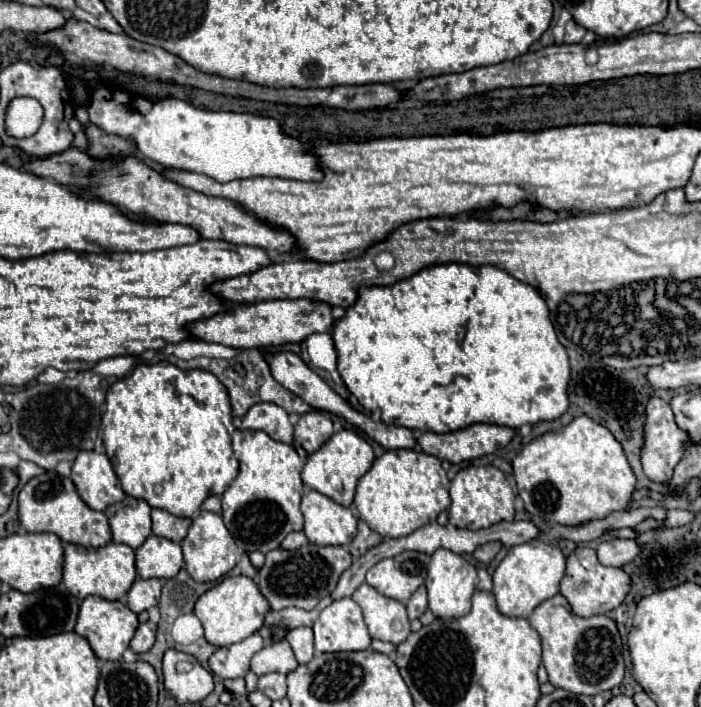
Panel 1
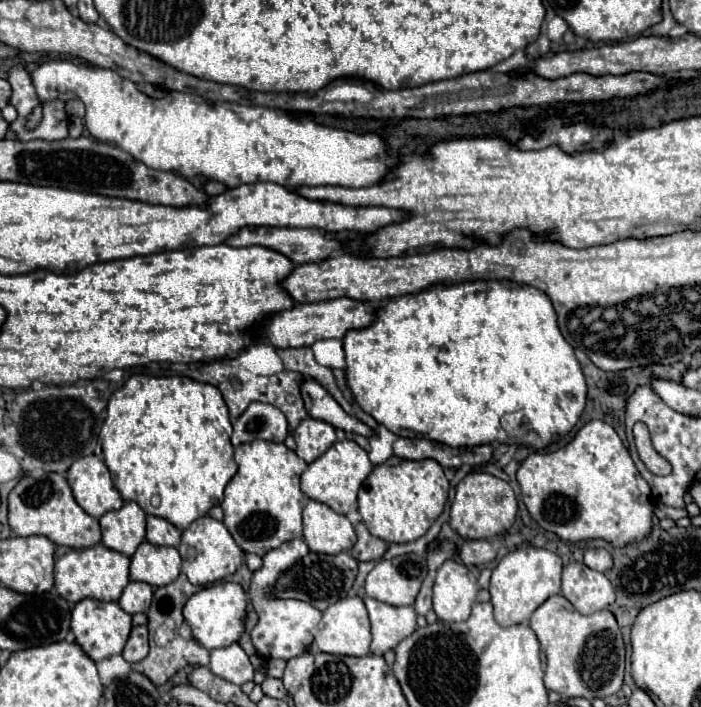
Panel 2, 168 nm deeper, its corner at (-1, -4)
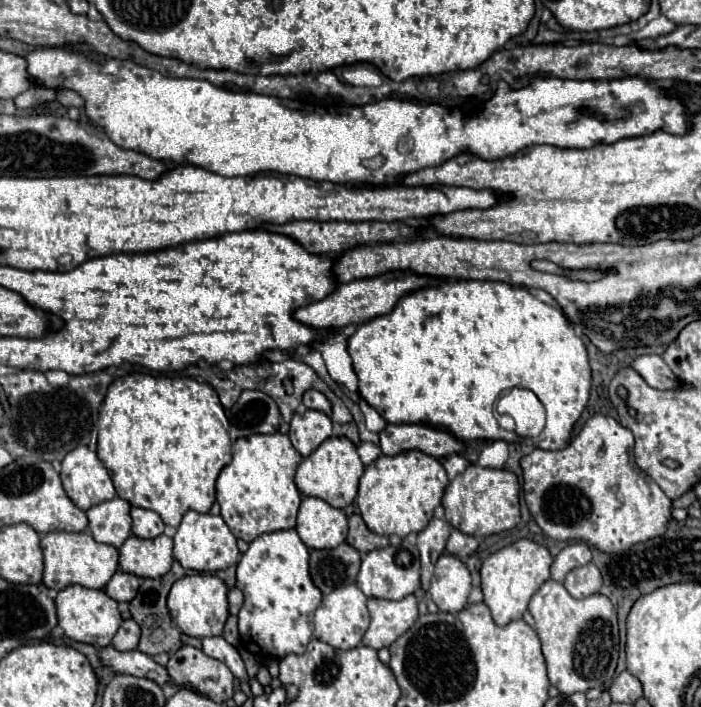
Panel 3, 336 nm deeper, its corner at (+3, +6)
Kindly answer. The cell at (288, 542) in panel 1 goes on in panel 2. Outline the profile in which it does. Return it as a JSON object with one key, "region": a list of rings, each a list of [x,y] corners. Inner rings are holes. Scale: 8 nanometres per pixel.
{"region":[[[303,539],[287,541],[281,547],[277,547],[275,551],[269,551],[263,557],[263,567],[253,573],[249,597],[251,597],[255,611],[259,613],[259,623],[253,627],[253,631],[249,635],[251,635],[251,641],[253,641],[257,655],[263,659],[279,657],[279,659],[289,661],[289,659],[305,653],[305,647],[313,641],[313,633],[317,631],[321,613],[303,601],[275,601],[269,593],[269,587],[275,583],[279,573],[285,571],[287,567],[291,567],[291,563],[295,563],[297,559],[301,559],[307,553],[309,553],[309,547]]]}

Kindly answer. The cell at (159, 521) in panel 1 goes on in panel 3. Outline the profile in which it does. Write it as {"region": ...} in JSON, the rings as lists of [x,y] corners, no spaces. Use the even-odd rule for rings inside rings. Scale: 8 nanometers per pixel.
{"region":[[[133,507],[131,509],[131,531],[135,537],[143,537],[143,539],[153,539],[157,535],[163,533],[165,525],[161,521],[161,517],[155,511],[149,509],[139,509]]]}

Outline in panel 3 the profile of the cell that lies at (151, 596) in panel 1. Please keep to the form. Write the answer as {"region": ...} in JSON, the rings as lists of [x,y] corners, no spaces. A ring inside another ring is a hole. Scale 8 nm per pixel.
{"region":[[[117,571],[107,583],[105,593],[115,601],[131,601],[137,589],[139,589],[139,577],[125,573],[125,571]]]}

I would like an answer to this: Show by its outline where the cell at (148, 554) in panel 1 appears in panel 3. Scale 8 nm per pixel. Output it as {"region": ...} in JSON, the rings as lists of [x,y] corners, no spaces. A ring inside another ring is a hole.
{"region":[[[159,535],[155,539],[129,537],[119,547],[119,569],[137,577],[163,577],[173,563],[173,539]]]}

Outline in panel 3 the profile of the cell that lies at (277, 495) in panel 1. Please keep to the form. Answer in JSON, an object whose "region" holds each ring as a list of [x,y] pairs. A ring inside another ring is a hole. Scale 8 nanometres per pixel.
{"region":[[[273,433],[273,435],[249,435],[242,437],[232,443],[232,459],[229,465],[223,467],[216,481],[216,501],[221,505],[221,517],[229,525],[231,533],[237,539],[243,539],[251,543],[255,537],[271,531],[281,531],[281,529],[293,529],[295,527],[295,517],[297,509],[301,503],[301,493],[293,481],[295,469],[303,461],[303,457],[293,449],[289,435]]]}

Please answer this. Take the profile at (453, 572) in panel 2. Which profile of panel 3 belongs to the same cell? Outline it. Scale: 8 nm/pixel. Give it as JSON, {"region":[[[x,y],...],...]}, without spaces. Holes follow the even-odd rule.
{"region":[[[443,553],[435,563],[435,573],[427,593],[441,611],[457,613],[465,607],[471,591],[471,573],[469,569],[453,555]]]}

